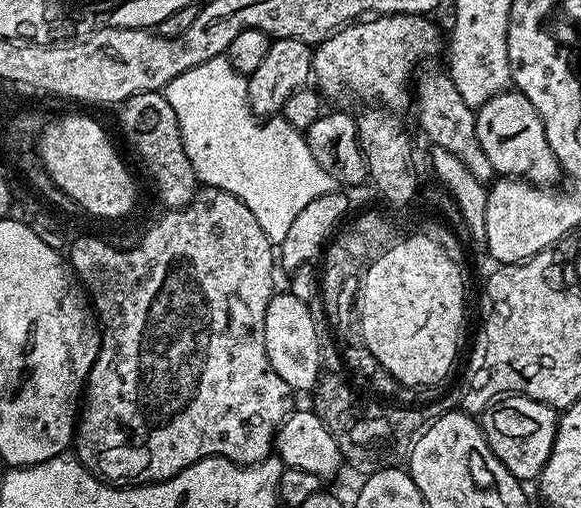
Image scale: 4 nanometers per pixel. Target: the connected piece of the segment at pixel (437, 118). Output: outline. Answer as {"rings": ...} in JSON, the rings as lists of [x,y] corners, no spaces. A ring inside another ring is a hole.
{"rings":[[[435,63],[424,64],[413,81],[413,110],[419,116],[419,125],[431,140],[429,142],[432,146],[451,151],[476,179],[484,183],[490,182],[496,176],[496,171],[477,139],[475,110],[469,107],[469,103],[465,103],[465,99],[461,99],[461,91],[457,91],[450,72],[443,70],[442,73],[437,66],[431,64]]]}

